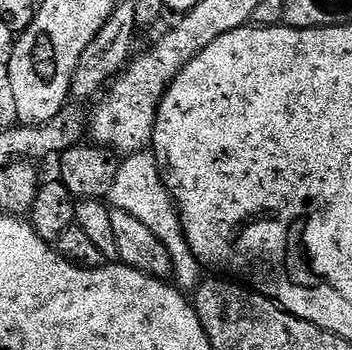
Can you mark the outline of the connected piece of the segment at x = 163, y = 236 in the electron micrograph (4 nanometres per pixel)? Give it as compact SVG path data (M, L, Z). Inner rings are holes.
M143 150L127 155L121 161L118 176L115 177L114 187L111 188L108 200L115 209L128 212L160 238L171 256L172 276L177 287L186 292L195 291L202 280L202 275L200 275L202 267L185 240L180 214L176 210L176 204L168 186L164 182L163 171L157 164L155 154Z

